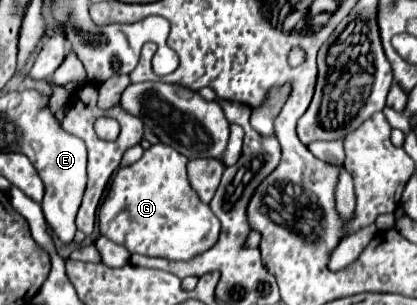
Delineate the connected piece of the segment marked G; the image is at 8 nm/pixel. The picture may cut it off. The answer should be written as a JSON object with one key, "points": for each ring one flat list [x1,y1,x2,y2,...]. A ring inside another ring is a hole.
{"points":[[156,143,130,167,120,167,98,213,98,227,104,237,126,247,130,253,190,261,212,249,220,227,212,209,196,197,186,177,188,159,176,149]]}

